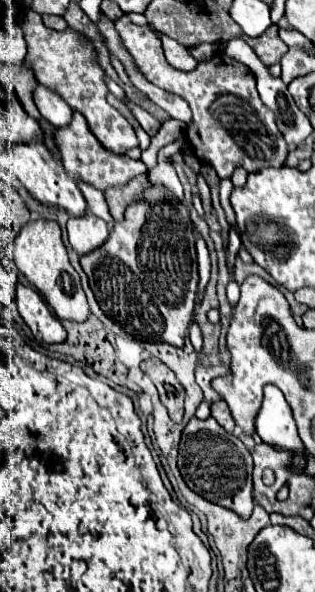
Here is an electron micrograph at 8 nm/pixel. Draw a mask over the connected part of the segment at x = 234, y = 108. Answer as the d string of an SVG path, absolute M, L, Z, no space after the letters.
M122 16L116 20L116 28L124 40L124 46L132 54L136 66L140 68L140 72L158 88L174 92L190 104L192 122L188 124L188 144L192 146L194 152L198 152L200 162L210 164L220 178L230 176L236 166L244 166L248 172L256 172L262 168L278 168L284 164L286 154L288 154L286 142L282 140L282 134L278 132L274 114L262 104L262 100L258 96L254 74L244 64L231 60L225 54L218 54L218 64L204 60L204 62L198 62L198 66L191 72L184 72L184 70L178 70L166 62L162 42L160 42L158 34L154 30L150 30L148 26L136 26L126 16Z

